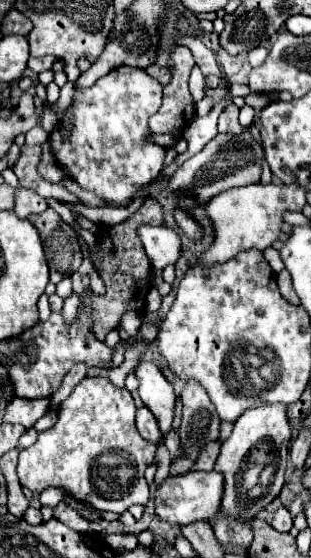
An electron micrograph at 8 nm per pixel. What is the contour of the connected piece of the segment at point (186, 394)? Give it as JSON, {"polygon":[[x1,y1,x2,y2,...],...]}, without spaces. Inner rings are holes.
{"polygon":[[185,383,181,391,181,403,183,403,183,421,179,429,181,447,185,451,185,457,173,461,171,475,187,473,197,459,199,451,219,437,219,419,217,411,213,411,213,403,207,395,207,391,199,383]]}

